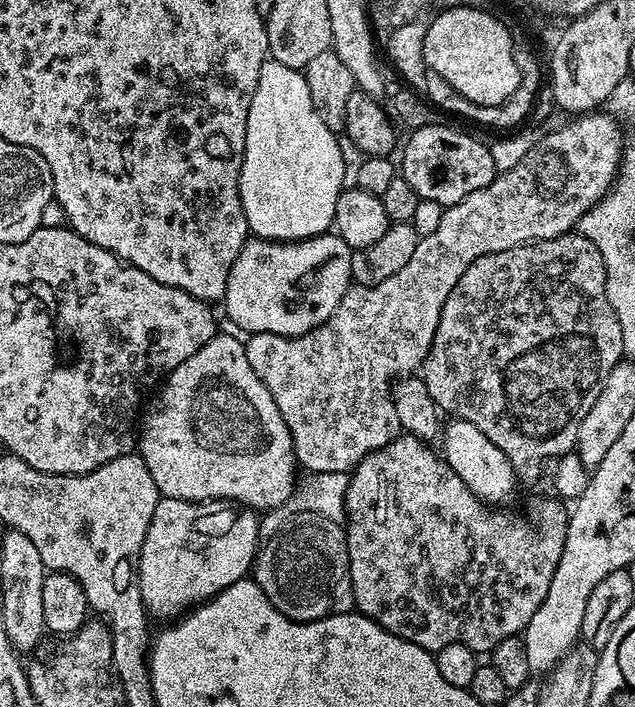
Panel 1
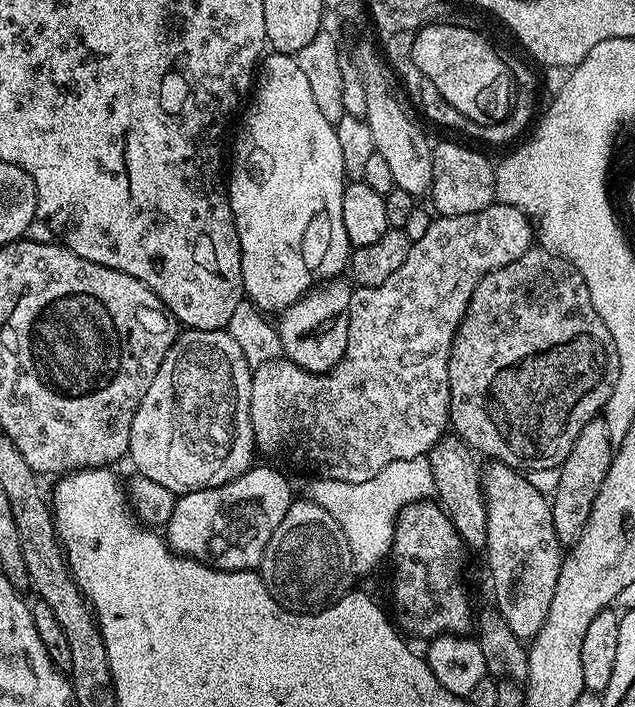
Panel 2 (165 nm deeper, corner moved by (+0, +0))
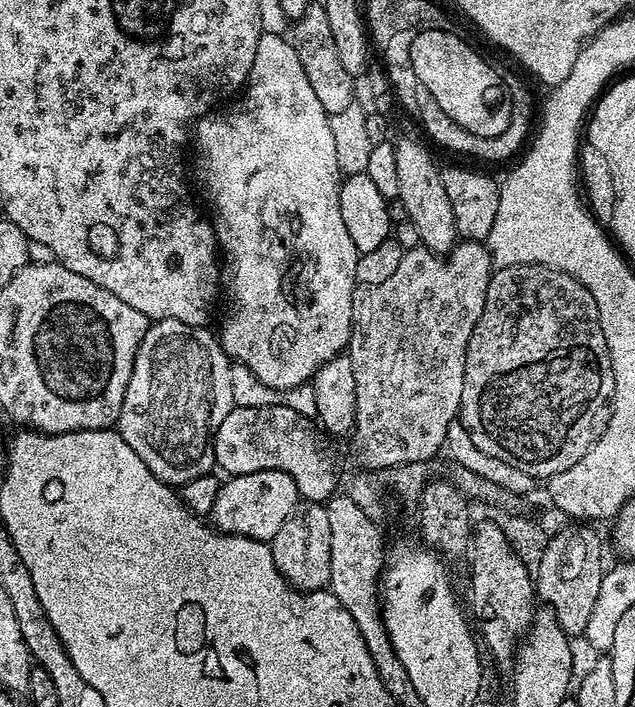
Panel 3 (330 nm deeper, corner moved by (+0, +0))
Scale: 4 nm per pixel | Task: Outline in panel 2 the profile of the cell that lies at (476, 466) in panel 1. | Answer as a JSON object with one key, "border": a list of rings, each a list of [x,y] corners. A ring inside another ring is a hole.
{"border":[[[499,462],[487,466],[482,472],[482,483],[488,515],[488,572],[496,591],[494,607],[521,642],[530,642],[542,630],[546,614],[550,614],[554,586],[558,586],[562,545],[554,530],[549,497],[536,490],[523,471]]]}

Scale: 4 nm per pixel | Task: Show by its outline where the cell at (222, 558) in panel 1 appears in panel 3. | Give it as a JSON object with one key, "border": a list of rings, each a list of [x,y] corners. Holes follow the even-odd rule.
{"border":[[[282,470],[241,472],[221,483],[218,498],[214,498],[210,520],[221,533],[270,542],[274,534],[282,530],[282,522],[290,518],[300,499],[296,480]]]}

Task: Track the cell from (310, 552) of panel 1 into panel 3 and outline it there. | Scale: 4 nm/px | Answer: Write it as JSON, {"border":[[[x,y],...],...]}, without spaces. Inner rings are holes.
{"border":[[[297,503],[296,509],[282,522],[282,530],[270,541],[274,566],[282,578],[299,592],[318,592],[329,587],[331,578],[331,530],[324,504]]]}

